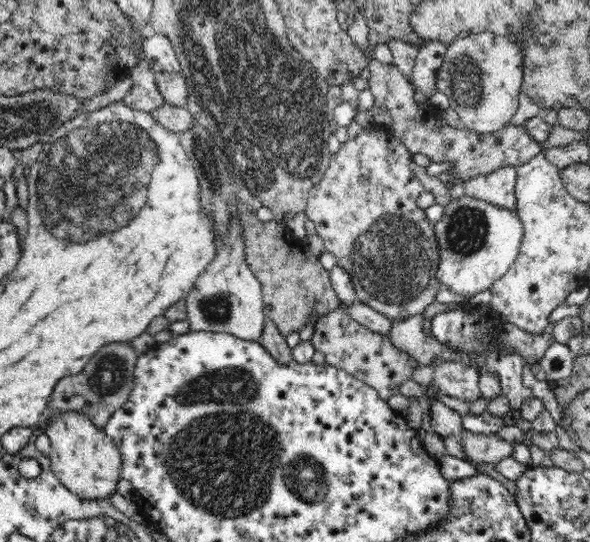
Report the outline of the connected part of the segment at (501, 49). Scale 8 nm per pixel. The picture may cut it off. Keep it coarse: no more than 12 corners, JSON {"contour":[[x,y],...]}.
{"contour":[[468,34],[447,48],[436,91],[466,129],[518,109],[519,43]]}

